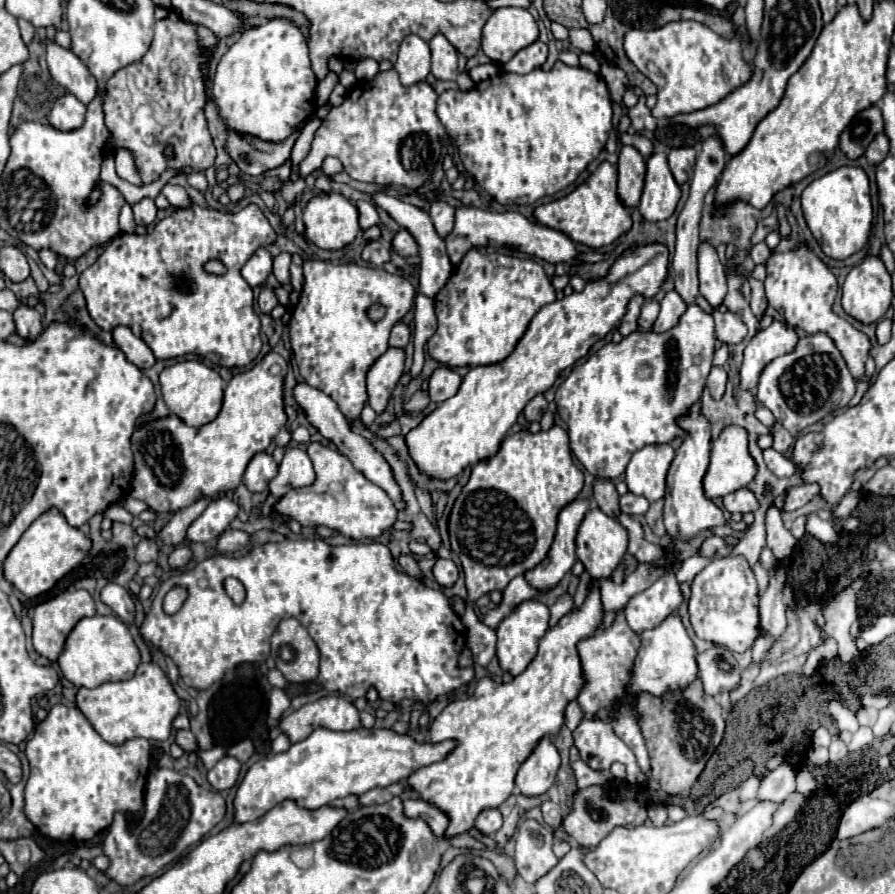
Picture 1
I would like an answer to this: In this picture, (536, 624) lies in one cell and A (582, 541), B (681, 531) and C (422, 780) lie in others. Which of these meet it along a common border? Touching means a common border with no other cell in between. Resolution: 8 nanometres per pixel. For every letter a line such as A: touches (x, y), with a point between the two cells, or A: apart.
A: apart
B: apart
C: touches (535, 654)

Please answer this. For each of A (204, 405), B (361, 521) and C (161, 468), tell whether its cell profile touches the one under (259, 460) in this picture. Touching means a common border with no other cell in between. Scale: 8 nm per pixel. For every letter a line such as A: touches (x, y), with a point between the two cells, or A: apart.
A: apart
B: apart
C: touches (249, 462)

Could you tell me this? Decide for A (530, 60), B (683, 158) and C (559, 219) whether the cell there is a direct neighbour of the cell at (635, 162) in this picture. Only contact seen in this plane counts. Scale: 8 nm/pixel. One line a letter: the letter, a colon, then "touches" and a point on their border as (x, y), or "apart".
A: apart
B: apart
C: touches (618, 193)

